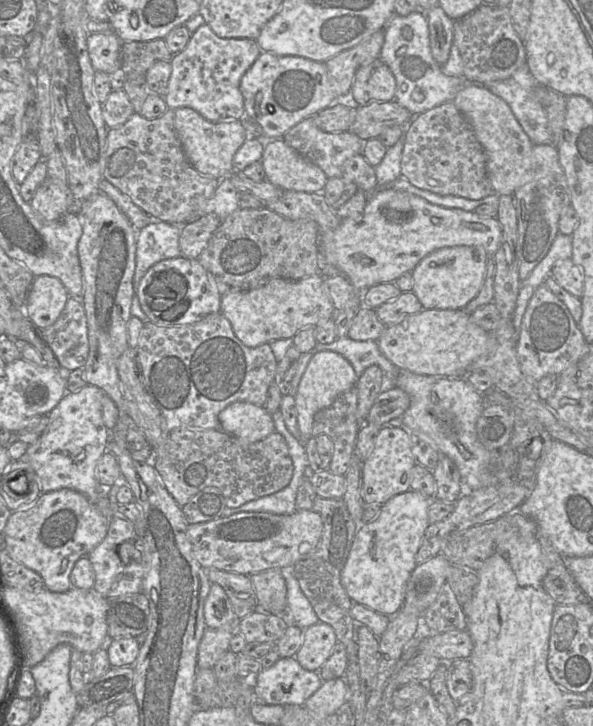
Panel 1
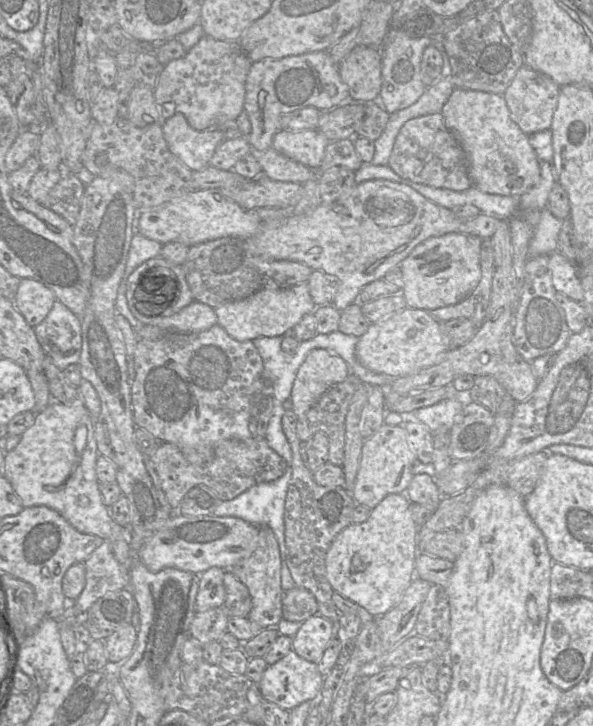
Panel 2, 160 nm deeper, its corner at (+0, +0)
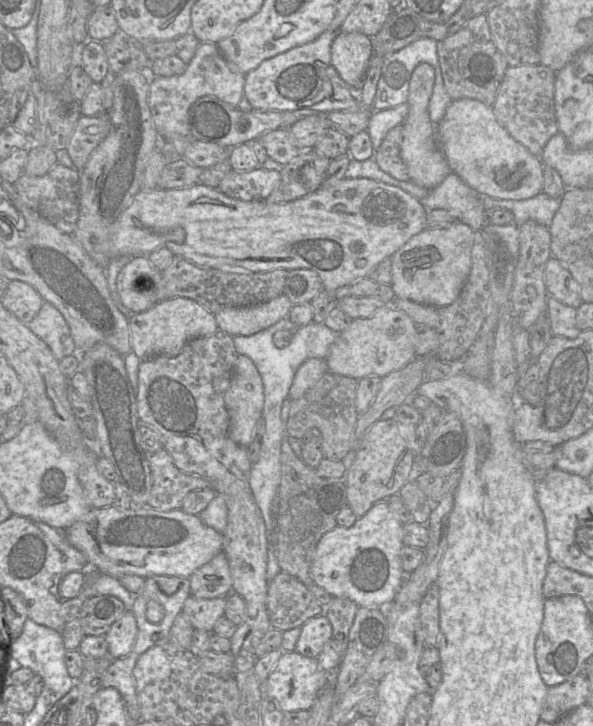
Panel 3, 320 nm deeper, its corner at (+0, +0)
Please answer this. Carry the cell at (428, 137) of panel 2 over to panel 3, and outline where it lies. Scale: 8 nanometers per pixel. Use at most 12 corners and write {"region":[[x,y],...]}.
{"region":[[402,125],[385,136],[373,158],[391,177],[410,181],[400,155]]}

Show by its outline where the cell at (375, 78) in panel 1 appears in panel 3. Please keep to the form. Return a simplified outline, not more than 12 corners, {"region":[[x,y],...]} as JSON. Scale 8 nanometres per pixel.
{"region":[[339,31],[331,63],[359,88],[373,56],[371,38]]}

